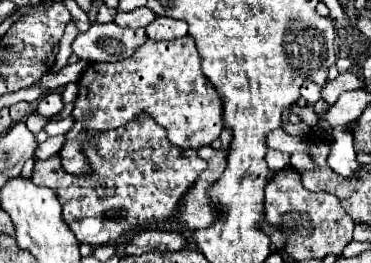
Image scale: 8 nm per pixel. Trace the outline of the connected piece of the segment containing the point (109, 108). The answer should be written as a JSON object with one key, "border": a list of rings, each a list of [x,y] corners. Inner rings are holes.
{"border":[[[184,35],[174,41],[150,41],[148,39],[142,47],[138,47],[138,51],[134,51],[130,59],[116,61],[116,63],[94,63],[78,79],[78,89],[80,91],[78,91],[78,97],[72,109],[74,125],[64,135],[66,141],[58,153],[62,159],[62,169],[72,175],[90,175],[92,171],[82,151],[82,143],[86,143],[86,139],[92,139],[94,133],[102,133],[106,129],[124,125],[128,119],[132,119],[142,109],[160,109],[160,125],[166,127],[168,141],[180,151],[188,151],[188,149],[198,151],[200,147],[216,141],[222,131],[222,101],[218,93],[214,91],[212,83],[200,71],[200,55],[190,35]]]}

